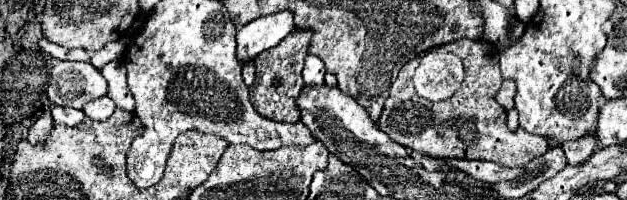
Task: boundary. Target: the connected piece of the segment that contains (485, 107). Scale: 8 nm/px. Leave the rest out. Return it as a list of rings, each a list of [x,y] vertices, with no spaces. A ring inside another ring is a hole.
[[[459,40],[455,44],[444,44],[431,50],[441,50],[447,54],[457,54],[465,68],[465,78],[461,88],[443,102],[427,102],[417,96],[412,78],[419,65],[417,58],[409,60],[397,80],[391,84],[389,96],[383,106],[383,114],[377,126],[397,144],[429,154],[433,158],[471,158],[489,160],[503,166],[525,166],[529,160],[547,152],[547,140],[543,136],[533,136],[517,128],[511,132],[507,128],[507,112],[497,104],[495,94],[501,88],[499,52],[485,40]]]

